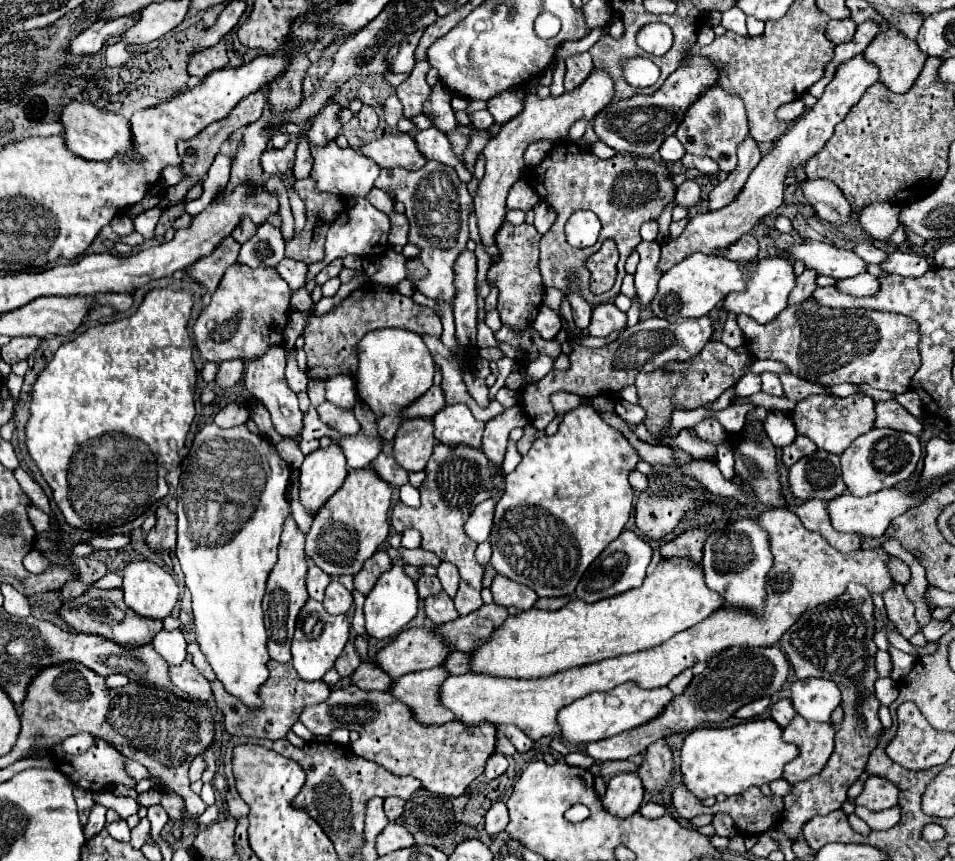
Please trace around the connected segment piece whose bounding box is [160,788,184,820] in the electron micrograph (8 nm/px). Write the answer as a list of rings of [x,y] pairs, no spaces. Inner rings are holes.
[[[166,788],[162,792],[164,792],[164,798],[160,800],[160,804],[166,808],[170,820],[182,820],[182,814],[180,814],[180,808],[184,806],[182,798],[178,794],[174,794],[174,792],[166,792]]]

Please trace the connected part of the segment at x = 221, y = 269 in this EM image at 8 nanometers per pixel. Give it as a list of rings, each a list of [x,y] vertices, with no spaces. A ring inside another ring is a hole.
[[[228,236],[218,244],[218,248],[210,256],[204,256],[194,266],[190,266],[188,272],[198,282],[202,282],[210,292],[214,292],[228,266],[232,266],[238,260],[238,252],[240,252],[240,244],[232,236]]]

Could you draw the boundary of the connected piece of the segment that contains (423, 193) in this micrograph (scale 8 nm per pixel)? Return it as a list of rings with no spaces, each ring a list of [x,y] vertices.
[[[428,162],[420,170],[384,168],[374,186],[390,194],[392,200],[398,200],[406,206],[404,214],[410,224],[408,242],[420,248],[420,254],[416,256],[416,260],[422,262],[426,268],[426,276],[420,280],[414,280],[414,286],[426,296],[452,300],[456,294],[454,264],[460,252],[466,250],[466,242],[470,238],[466,220],[474,208],[472,198],[466,190],[466,184],[458,178],[454,168],[438,162]]]

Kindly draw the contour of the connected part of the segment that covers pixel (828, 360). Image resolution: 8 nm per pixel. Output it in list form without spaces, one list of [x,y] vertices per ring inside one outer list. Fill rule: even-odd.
[[[810,300],[786,308],[778,318],[774,318],[768,324],[754,324],[748,316],[738,318],[738,326],[744,332],[746,348],[756,358],[772,358],[784,362],[792,374],[798,378],[804,378],[808,382],[818,384],[868,384],[878,390],[888,390],[894,394],[902,394],[910,388],[910,378],[920,368],[920,334],[918,334],[918,322],[894,314],[894,312],[874,312],[874,310],[840,310],[840,308],[818,308],[816,304],[810,304]]]

